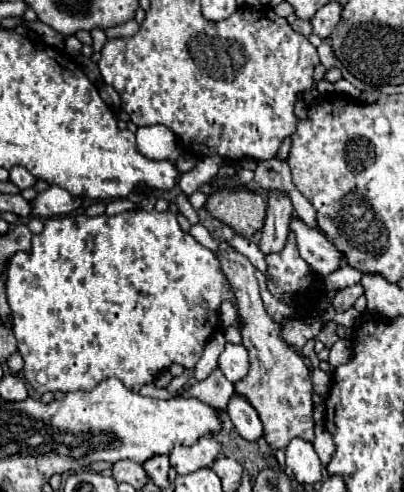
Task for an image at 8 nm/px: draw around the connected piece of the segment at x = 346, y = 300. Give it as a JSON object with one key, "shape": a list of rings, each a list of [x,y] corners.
{"shape":[[[357,283],[357,285],[353,285],[353,287],[347,287],[347,289],[341,289],[341,291],[335,293],[331,305],[335,307],[335,311],[343,313],[343,311],[347,311],[349,307],[353,307],[353,303],[357,301],[359,295],[363,295],[363,291],[365,291],[365,289],[363,289],[361,283]]]}

